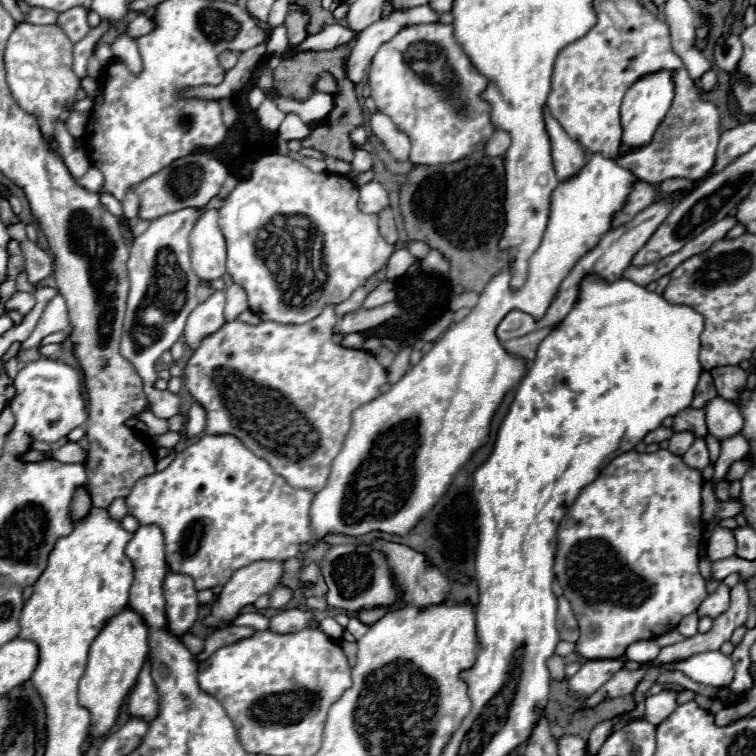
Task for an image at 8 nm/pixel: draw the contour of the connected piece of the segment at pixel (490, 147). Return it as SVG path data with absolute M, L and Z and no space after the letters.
M496 131L486 145L486 155L488 157L502 157L508 147L510 147L510 133L508 131Z

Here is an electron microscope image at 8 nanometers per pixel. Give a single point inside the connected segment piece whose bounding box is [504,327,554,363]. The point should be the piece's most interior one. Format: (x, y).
(526, 346)

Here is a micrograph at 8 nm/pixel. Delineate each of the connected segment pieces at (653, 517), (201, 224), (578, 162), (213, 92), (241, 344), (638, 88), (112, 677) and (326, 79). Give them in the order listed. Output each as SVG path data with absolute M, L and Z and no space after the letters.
M658 449L656 453L636 453L636 451L628 451L622 453L620 457L612 459L604 471L600 473L600 477L582 489L582 493L578 495L578 499L572 503L572 507L568 509L568 513L564 515L564 519L560 521L558 533L556 533L556 563L554 563L554 573L558 583L564 589L564 597L570 601L572 611L578 619L580 625L580 641L576 643L576 651L584 657L584 659L620 659L624 657L626 649L642 639L652 639L658 637L670 629L674 629L682 617L694 613L700 603L708 597L706 591L706 581L698 571L698 545L702 539L702 499L700 499L700 491L702 491L702 473L698 469L688 467L682 457L672 455L666 449Z
M208 209L190 233L190 259L194 273L212 281L226 273L226 241L218 227L218 209Z
M544 107L544 121L546 121L550 145L552 145L554 169L556 169L558 179L564 181L564 179L572 177L572 173L578 173L584 167L588 153L578 141L568 137L568 133L562 129L562 125L550 115L548 107Z
M260 43L248 51L244 51L238 59L238 63L226 73L224 83L216 85L216 87L194 87L194 89L182 89L178 93L178 97L200 97L200 99L222 99L222 97L232 97L234 93L238 93L252 77L254 65L258 65L258 61L266 55L266 45Z
M328 305L318 317L314 317L308 323L302 325L294 325L294 323L274 323L274 321L262 321L260 325L248 325L242 321L234 321L234 323L226 323L224 329L220 329L220 333L214 333L212 337L204 339L200 349L196 349L196 353L192 353L184 373L186 373L186 387L190 391L190 395L206 409L206 433L210 435L234 435L238 437L254 455L262 457L264 461L268 461L272 465L272 469L276 473L280 473L292 487L298 489L308 489L312 493L318 493L328 479L330 473L330 465L336 457L336 453L340 451L340 445L344 443L344 437L350 429L350 415L356 407L376 399L380 395L380 387L386 383L386 369L376 361L376 357L364 349L348 349L342 347L338 343L332 341L332 325L338 321L338 315L334 313L334 305Z
M656 71L640 77L624 95L620 105L620 123L622 123L622 139L620 139L620 155L636 151L652 141L658 125L664 121L670 105L674 101L674 71Z
M124 609L116 617L112 617L100 635L90 645L88 667L80 681L80 705L92 713L92 721L88 727L88 737L84 741L84 753L90 749L94 739L104 737L118 721L120 707L134 687L138 673L148 657L148 629L142 617L136 611Z
M322 73L318 77L318 81L314 83L314 91L326 91L326 93L334 93L334 95L340 93L338 83L336 83L336 79L330 73Z

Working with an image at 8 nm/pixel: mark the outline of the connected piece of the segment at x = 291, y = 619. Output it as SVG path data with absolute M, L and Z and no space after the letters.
M284 609L270 617L270 631L274 633L296 633L308 627L308 623L314 621L310 611L304 609Z

